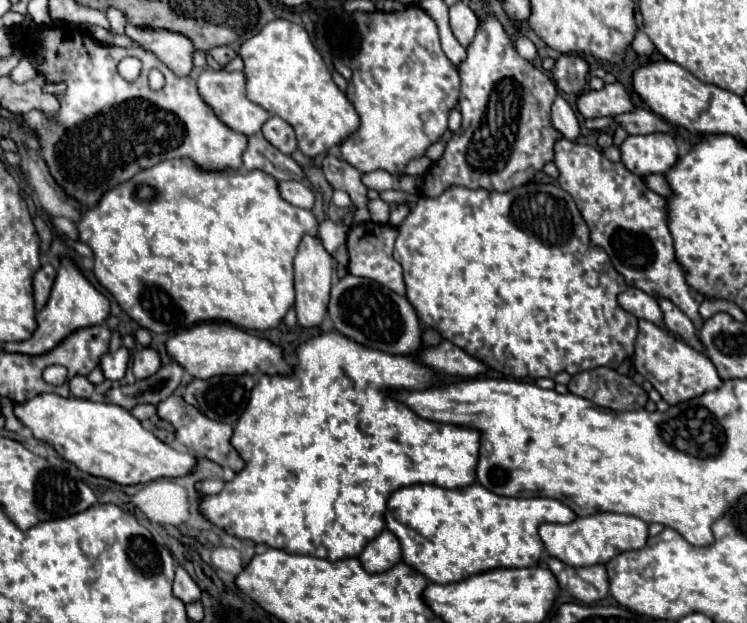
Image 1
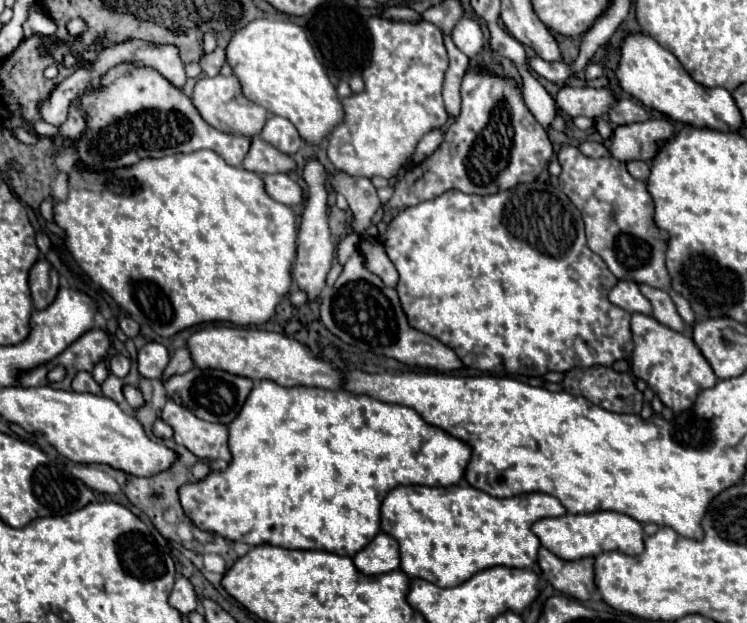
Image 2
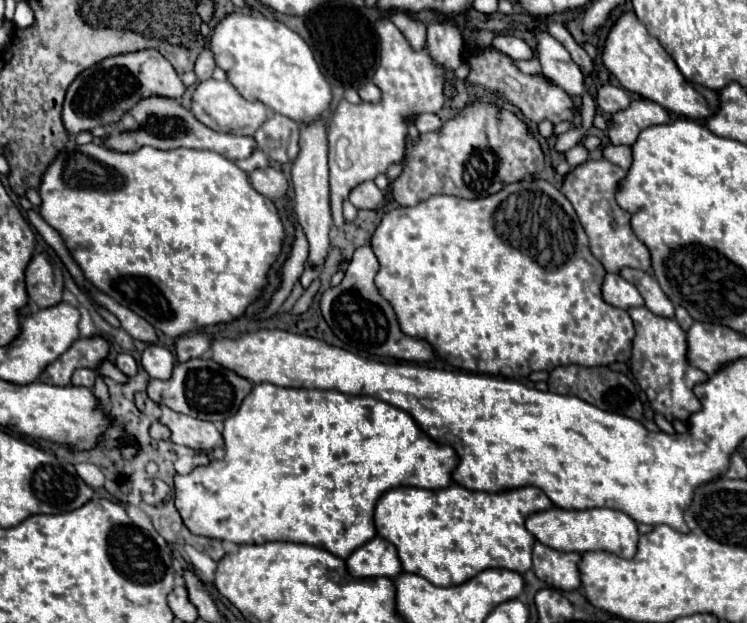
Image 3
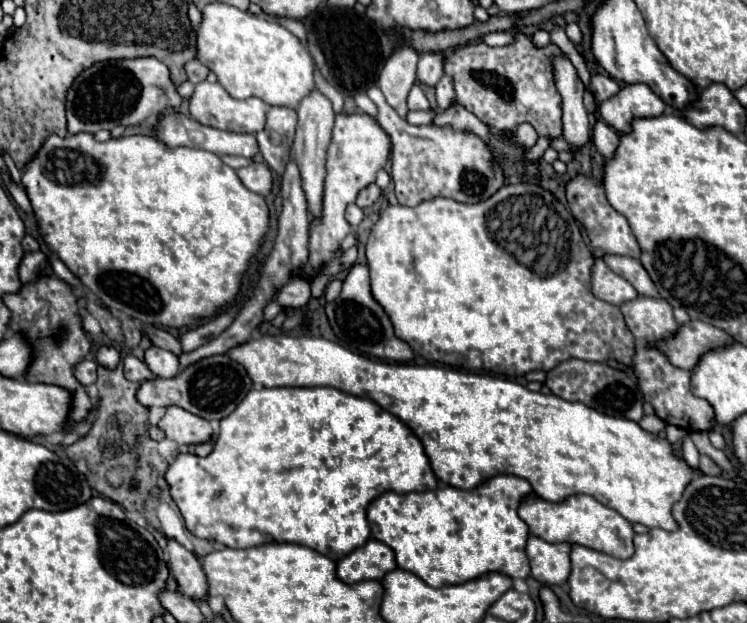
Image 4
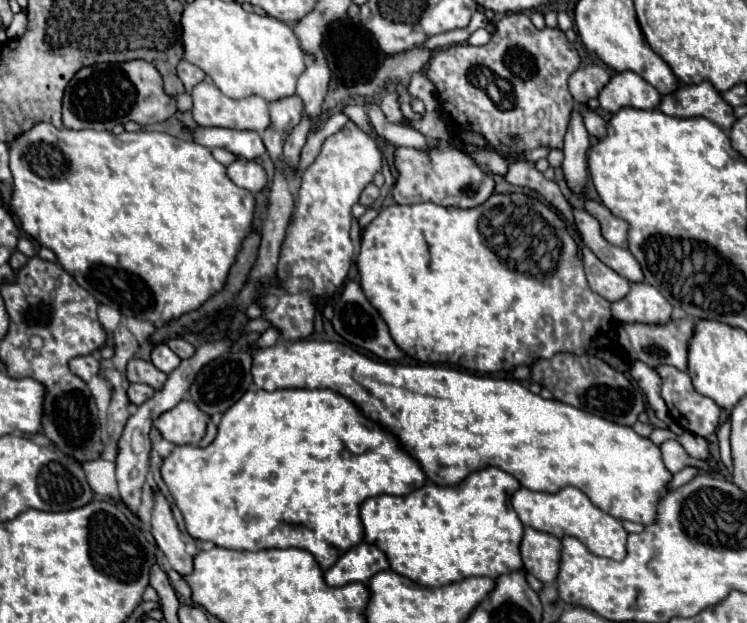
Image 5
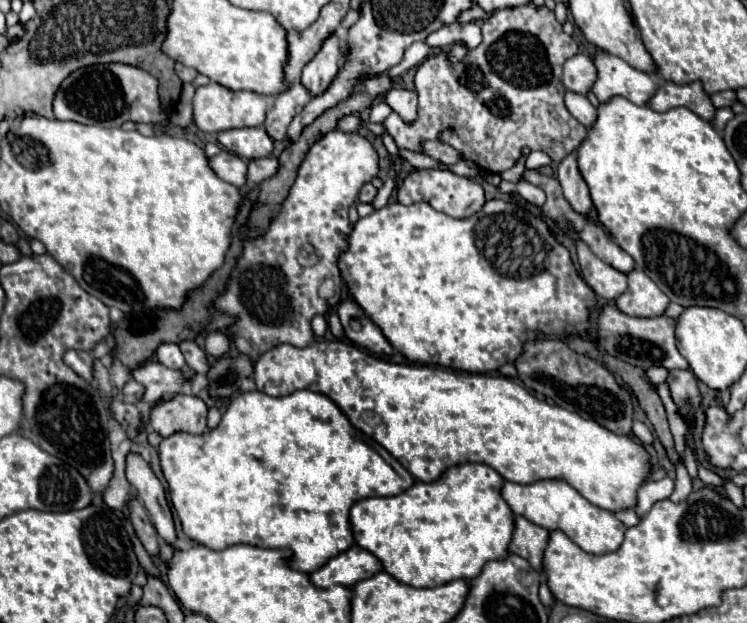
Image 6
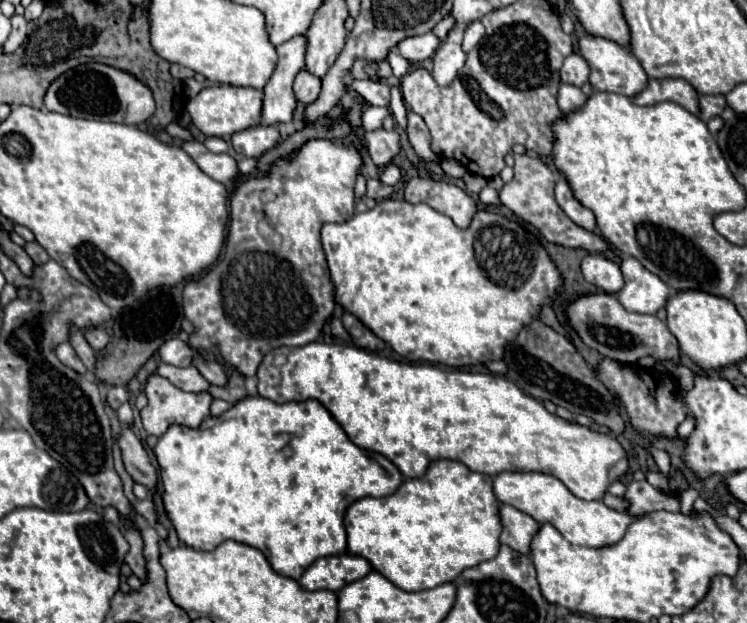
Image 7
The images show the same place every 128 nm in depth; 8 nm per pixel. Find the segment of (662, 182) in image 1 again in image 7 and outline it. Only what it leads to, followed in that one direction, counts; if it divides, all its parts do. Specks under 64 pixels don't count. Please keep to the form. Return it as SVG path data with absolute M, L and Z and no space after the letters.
M562 84L560 92L558 92L558 106L562 112L576 112L584 106L584 100L588 100L584 96L584 92L572 84Z

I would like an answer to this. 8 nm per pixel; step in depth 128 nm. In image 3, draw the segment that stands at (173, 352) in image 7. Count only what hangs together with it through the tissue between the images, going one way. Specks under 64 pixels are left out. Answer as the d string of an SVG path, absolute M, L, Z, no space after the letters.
M158 344L146 346L146 350L142 352L142 358L140 358L140 364L150 374L150 378L160 378L160 380L168 380L168 376L172 374L174 362L176 360L174 360L172 352Z

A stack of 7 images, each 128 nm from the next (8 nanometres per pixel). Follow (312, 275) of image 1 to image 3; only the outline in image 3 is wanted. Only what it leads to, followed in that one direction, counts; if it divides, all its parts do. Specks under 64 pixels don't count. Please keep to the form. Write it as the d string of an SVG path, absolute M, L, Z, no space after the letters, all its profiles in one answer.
M324 120L314 124L300 126L300 154L292 166L292 184L294 184L294 210L298 216L298 224L302 226L306 240L310 244L310 254L306 266L322 268L328 250L330 250L330 230L332 230L332 214L330 214L330 184L328 184L328 136Z

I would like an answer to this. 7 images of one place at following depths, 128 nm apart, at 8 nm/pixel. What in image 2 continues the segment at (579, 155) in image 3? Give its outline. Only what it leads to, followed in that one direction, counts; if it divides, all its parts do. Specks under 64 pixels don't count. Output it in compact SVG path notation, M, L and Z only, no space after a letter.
M584 142L584 144L580 144L580 150L582 150L582 154L586 154L586 156L592 156L592 158L610 156L608 148L606 148L602 142Z

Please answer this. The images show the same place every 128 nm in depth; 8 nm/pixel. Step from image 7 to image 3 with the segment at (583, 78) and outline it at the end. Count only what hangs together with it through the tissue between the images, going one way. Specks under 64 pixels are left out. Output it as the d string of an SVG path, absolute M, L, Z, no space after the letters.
M606 84L606 86L602 86L602 88L598 90L596 102L598 102L598 106L600 106L606 114L616 114L616 112L628 108L628 104L630 104L630 94L628 94L626 90L622 90L622 88L616 88L616 86Z

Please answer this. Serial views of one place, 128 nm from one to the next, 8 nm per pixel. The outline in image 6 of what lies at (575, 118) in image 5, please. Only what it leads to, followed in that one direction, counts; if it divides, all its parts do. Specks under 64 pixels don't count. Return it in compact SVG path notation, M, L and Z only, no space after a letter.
M576 150L570 152L556 170L556 176L562 184L564 196L566 200L572 204L572 208L580 214L588 214L592 208L592 198L590 198L590 190L588 184L584 182L580 170L578 170L578 156Z

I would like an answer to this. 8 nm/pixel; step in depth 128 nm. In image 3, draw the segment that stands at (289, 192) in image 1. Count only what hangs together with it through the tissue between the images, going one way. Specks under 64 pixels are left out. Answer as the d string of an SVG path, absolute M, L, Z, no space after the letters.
M264 168L264 170L254 170L250 174L250 182L260 192L262 196L268 196L272 200L284 198L288 192L288 180L278 168Z

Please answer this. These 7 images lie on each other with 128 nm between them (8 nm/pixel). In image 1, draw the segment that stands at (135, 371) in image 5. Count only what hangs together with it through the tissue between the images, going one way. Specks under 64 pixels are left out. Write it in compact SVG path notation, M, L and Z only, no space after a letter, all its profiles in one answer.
M121 346L116 352L106 352L100 358L100 368L106 380L122 380L126 366L130 362L130 352L124 346Z

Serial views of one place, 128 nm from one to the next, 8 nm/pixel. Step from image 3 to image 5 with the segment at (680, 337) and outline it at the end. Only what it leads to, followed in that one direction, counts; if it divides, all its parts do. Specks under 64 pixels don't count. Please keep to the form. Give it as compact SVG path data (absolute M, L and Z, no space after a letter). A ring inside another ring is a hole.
M632 284L630 292L612 304L612 314L624 324L668 324L672 306L650 284ZM666 364L656 368L656 372L662 378L660 396L668 406L670 418L696 436L710 436L720 422L720 406L694 390L688 372Z

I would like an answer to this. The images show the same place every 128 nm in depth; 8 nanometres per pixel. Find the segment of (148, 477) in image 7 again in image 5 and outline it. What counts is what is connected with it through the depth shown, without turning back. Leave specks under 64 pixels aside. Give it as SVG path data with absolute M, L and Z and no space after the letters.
M154 494L154 510L152 510L152 534L158 542L170 566L180 574L192 574L192 556L186 554L180 530L172 518L170 506L162 494Z

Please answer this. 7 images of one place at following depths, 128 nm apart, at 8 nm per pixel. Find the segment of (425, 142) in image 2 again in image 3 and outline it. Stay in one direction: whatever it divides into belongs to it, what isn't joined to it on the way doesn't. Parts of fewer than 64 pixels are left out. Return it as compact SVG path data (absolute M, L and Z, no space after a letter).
M420 114L420 118L416 120L416 128L420 134L434 132L434 130L442 128L442 120L436 114Z

